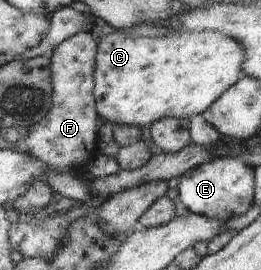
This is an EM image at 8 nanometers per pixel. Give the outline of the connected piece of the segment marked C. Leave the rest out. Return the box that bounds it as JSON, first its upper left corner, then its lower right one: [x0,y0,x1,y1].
[93,30,244,129]

